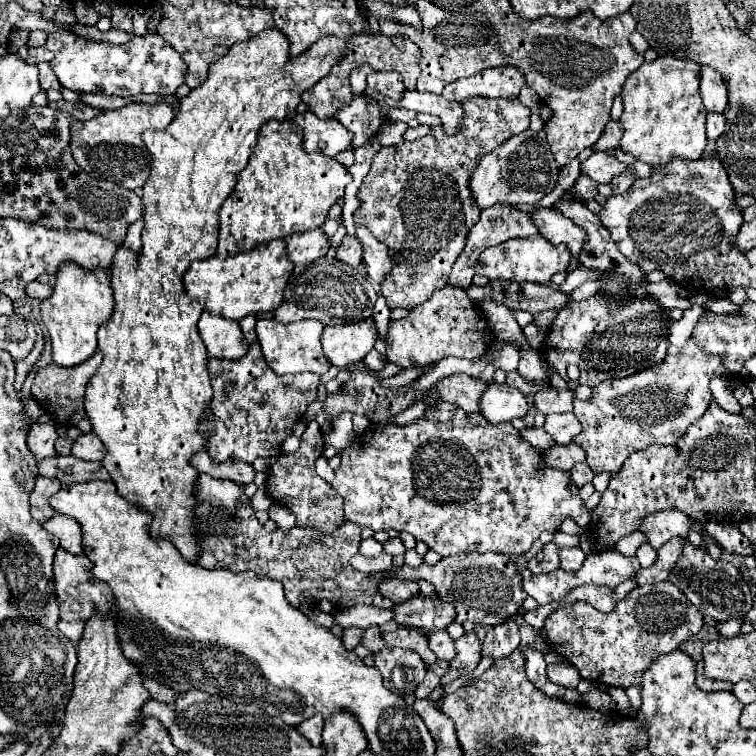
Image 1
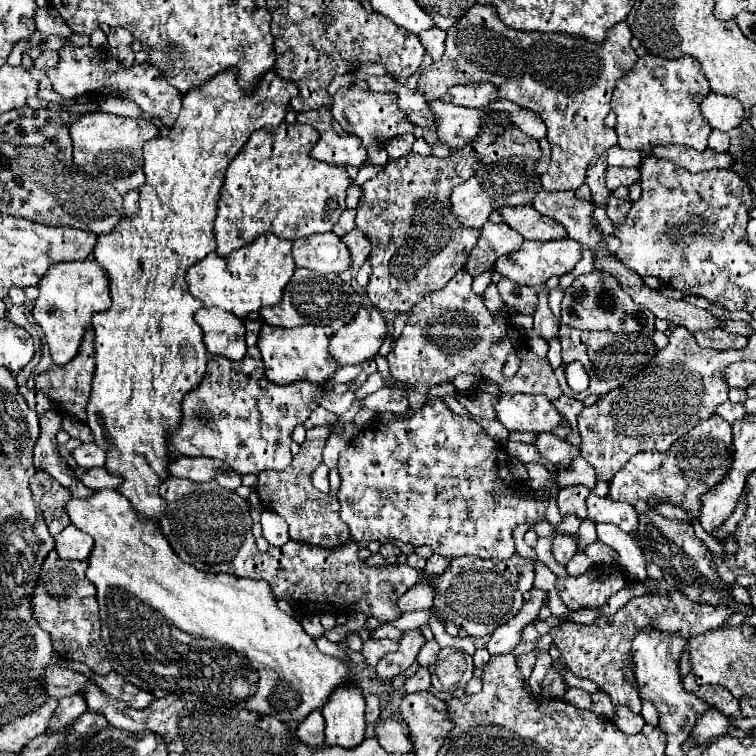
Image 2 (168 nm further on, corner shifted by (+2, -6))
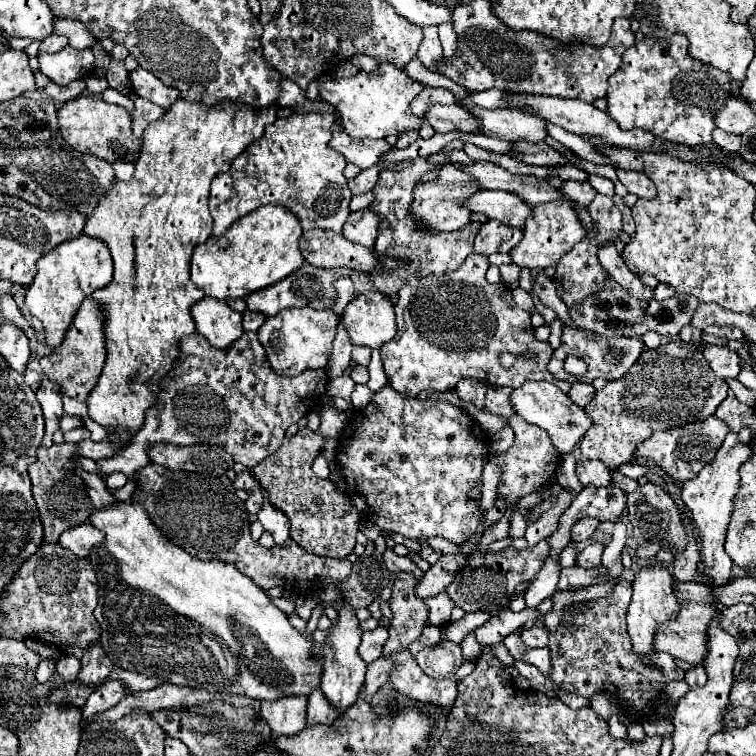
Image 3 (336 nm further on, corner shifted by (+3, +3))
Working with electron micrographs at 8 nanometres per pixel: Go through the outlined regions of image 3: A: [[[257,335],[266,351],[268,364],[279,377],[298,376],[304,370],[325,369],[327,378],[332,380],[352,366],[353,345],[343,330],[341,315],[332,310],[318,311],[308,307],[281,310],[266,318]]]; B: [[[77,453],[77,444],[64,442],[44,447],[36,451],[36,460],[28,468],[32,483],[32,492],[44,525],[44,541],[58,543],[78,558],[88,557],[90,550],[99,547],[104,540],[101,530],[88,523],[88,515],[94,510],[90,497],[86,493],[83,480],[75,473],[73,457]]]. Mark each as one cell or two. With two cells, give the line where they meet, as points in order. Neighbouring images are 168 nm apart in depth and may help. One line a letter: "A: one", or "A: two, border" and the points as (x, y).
A: two, border (340, 322), (336, 328), (325, 368)
B: two, border (87, 522), (69, 527), (58, 537), (57, 542)

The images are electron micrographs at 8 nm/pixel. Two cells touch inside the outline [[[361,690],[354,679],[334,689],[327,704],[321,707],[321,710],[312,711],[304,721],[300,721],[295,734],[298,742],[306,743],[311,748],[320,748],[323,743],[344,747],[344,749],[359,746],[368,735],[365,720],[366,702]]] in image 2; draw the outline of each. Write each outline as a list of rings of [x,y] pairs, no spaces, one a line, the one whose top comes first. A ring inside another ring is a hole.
[[[353,679],[331,692],[327,704],[321,707],[325,721],[325,740],[330,746],[352,749],[368,735],[365,696]]]
[[[321,710],[312,711],[304,721],[300,721],[295,738],[298,742],[306,743],[311,748],[320,748],[320,745],[326,743],[325,721]]]

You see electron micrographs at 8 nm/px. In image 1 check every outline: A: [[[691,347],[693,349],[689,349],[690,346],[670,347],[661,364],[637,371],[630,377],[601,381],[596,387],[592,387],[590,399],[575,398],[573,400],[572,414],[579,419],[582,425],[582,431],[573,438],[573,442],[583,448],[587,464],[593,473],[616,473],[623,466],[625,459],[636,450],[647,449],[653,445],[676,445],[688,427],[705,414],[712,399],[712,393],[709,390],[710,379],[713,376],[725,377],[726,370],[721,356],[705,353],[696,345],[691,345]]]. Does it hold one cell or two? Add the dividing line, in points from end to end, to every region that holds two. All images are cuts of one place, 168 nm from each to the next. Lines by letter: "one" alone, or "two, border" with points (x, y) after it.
A: one

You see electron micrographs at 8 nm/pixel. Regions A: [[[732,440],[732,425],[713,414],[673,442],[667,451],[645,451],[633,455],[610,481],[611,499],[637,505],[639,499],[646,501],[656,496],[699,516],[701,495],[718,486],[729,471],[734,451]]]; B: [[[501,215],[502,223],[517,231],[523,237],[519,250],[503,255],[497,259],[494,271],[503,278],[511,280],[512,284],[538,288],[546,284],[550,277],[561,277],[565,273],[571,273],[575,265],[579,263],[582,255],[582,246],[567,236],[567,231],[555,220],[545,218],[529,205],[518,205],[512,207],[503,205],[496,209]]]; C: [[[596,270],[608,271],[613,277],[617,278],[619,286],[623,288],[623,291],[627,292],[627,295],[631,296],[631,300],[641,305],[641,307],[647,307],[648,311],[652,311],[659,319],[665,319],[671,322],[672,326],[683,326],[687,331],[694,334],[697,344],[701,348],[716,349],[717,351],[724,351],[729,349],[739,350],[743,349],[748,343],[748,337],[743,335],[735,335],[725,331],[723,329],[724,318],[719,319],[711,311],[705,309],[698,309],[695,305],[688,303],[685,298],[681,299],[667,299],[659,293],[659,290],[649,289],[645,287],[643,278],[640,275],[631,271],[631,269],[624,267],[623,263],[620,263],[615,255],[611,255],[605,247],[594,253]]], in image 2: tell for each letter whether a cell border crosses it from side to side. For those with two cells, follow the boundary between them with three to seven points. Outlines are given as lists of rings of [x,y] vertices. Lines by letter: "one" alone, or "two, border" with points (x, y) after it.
A: one
B: two, border (567, 237), (546, 241), (524, 240)
C: two, border (722, 328), (713, 328), (694, 334)

